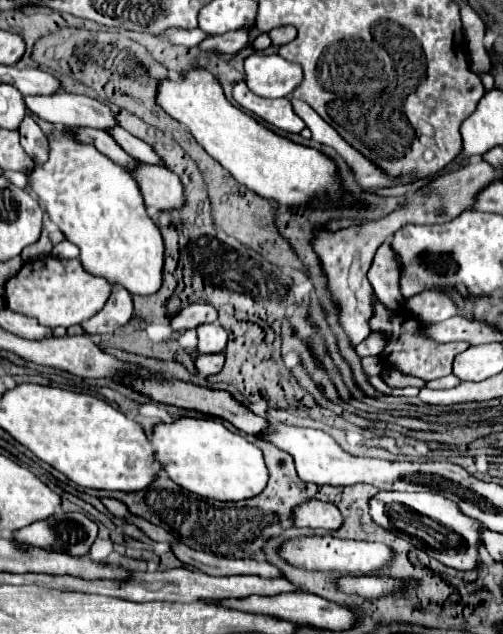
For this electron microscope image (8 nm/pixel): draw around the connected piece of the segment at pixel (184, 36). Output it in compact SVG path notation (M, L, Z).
M197 29L197 31L167 31L165 33L167 41L171 41L175 45L189 45L189 47L201 43L205 37L209 37L209 33L205 33L201 29Z

